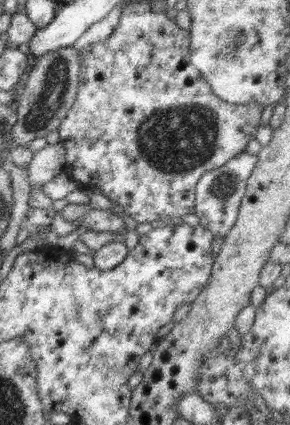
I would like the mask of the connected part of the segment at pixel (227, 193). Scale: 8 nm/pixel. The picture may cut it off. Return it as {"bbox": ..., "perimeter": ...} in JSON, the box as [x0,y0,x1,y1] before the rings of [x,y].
{"bbox":[195,151,257,239],"perimeter":[[[244,151],[227,164],[217,167],[215,170],[207,171],[195,185],[195,215],[199,217],[200,224],[212,231],[215,237],[225,239],[228,231],[231,231],[231,227],[235,225],[249,176],[257,161],[256,155]]]}

